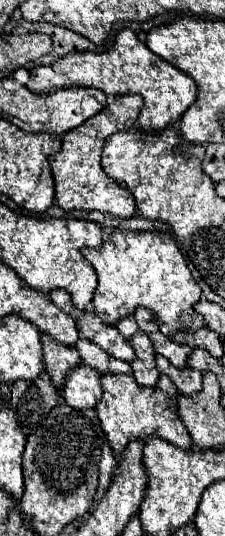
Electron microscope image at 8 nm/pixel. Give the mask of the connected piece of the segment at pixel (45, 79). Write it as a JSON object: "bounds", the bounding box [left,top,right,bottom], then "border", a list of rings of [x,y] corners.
{"bounds":[27,28,197,132],"border":[[[123,28],[115,36],[115,44],[105,52],[71,52],[49,66],[31,68],[29,74],[31,78],[27,82],[27,88],[37,94],[49,94],[71,86],[93,86],[103,90],[107,96],[131,92],[141,94],[143,108],[139,112],[139,126],[143,132],[167,128],[169,124],[179,120],[197,98],[195,80],[187,76],[183,70],[171,66],[167,60],[153,54],[143,42],[139,42],[135,32],[129,28]]]}

